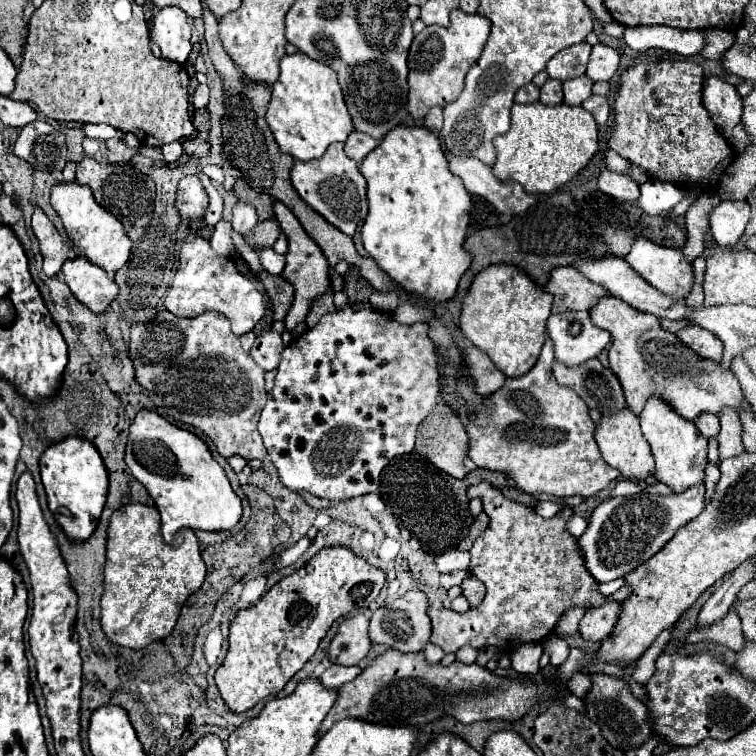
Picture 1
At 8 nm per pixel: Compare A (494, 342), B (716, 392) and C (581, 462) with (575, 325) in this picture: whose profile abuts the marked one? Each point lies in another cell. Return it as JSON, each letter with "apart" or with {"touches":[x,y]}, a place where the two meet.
{"A":{"touches":[546,325]},"B":{"touches":[600,327]},"C":{"touches":[553,346]}}

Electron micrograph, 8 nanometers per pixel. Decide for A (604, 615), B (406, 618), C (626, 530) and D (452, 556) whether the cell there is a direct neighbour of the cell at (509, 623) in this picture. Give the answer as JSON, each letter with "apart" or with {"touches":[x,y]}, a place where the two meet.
{"A":{"touches":[603,604]},"B":{"touches":[430,622]},"C":{"touches":[584,562]},"D":{"touches":[469,560]}}

